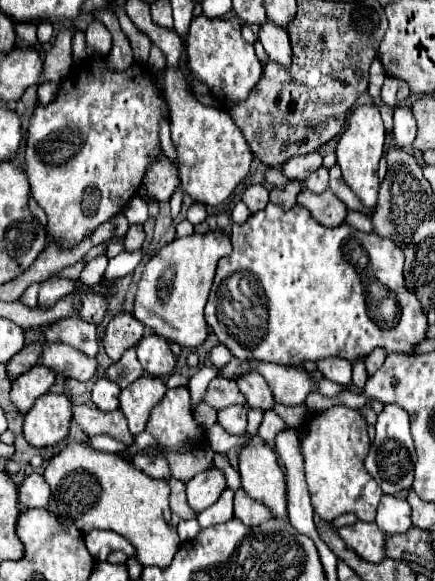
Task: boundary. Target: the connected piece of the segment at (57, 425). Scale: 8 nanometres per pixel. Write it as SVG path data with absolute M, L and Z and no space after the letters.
M43 394L25 414L23 436L35 446L55 446L65 440L71 424L71 400L65 394Z

